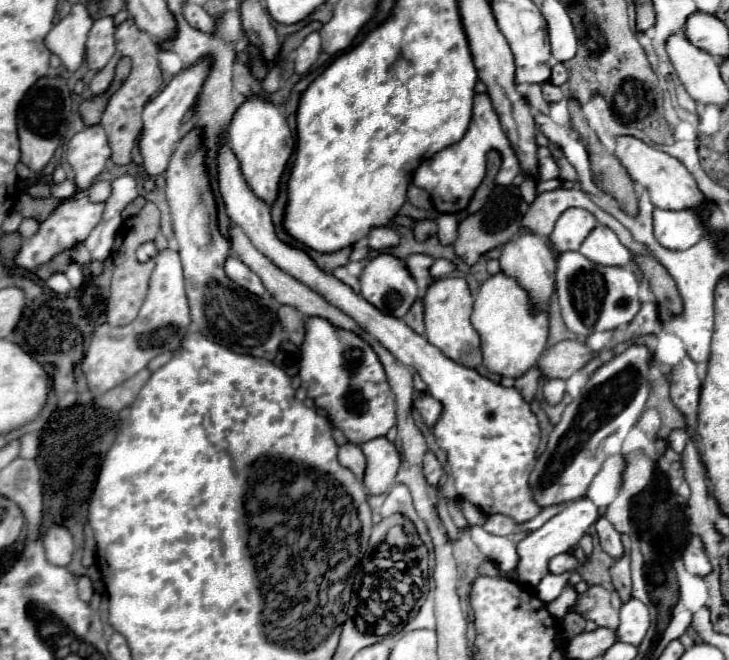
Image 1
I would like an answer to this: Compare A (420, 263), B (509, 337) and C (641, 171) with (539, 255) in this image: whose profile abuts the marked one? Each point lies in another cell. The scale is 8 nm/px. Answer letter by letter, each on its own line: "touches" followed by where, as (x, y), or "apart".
A: apart
B: touches (523, 288)
C: apart

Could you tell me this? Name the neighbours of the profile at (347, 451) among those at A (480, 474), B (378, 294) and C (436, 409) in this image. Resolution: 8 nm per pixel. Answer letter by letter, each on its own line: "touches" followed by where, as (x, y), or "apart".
A: apart
B: apart
C: apart

